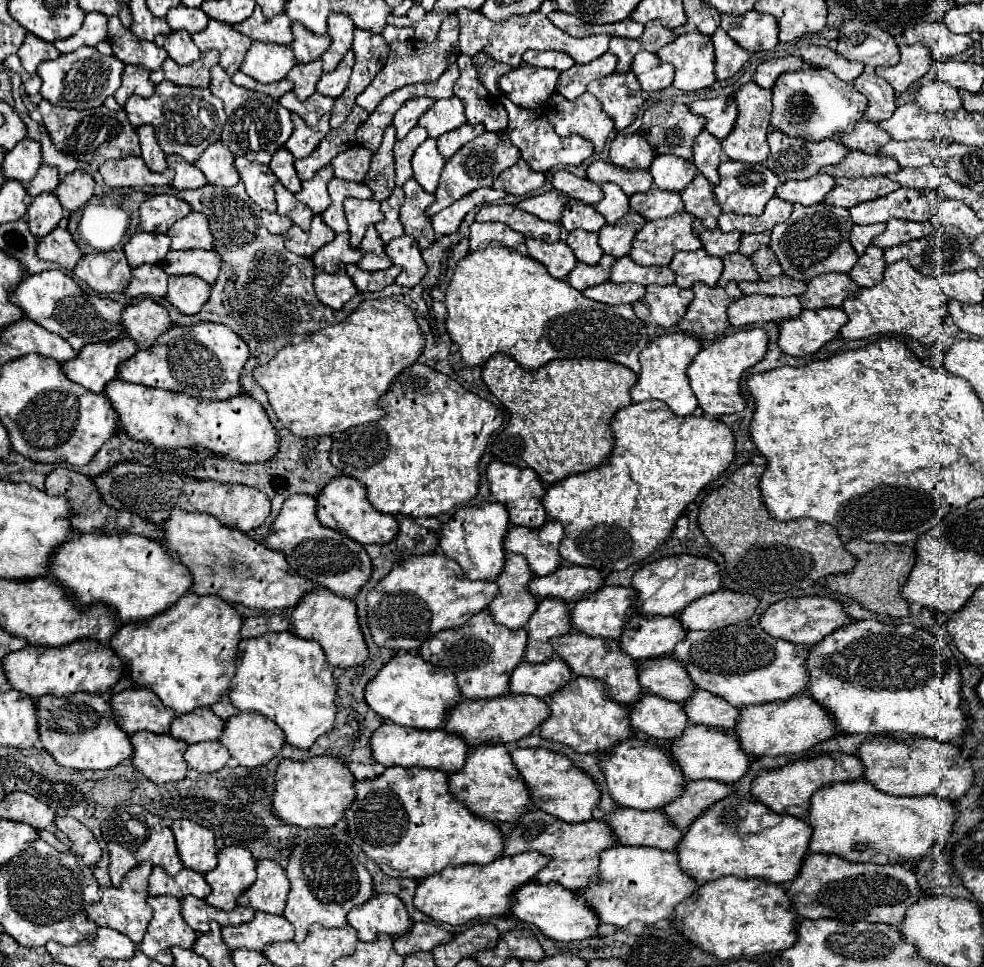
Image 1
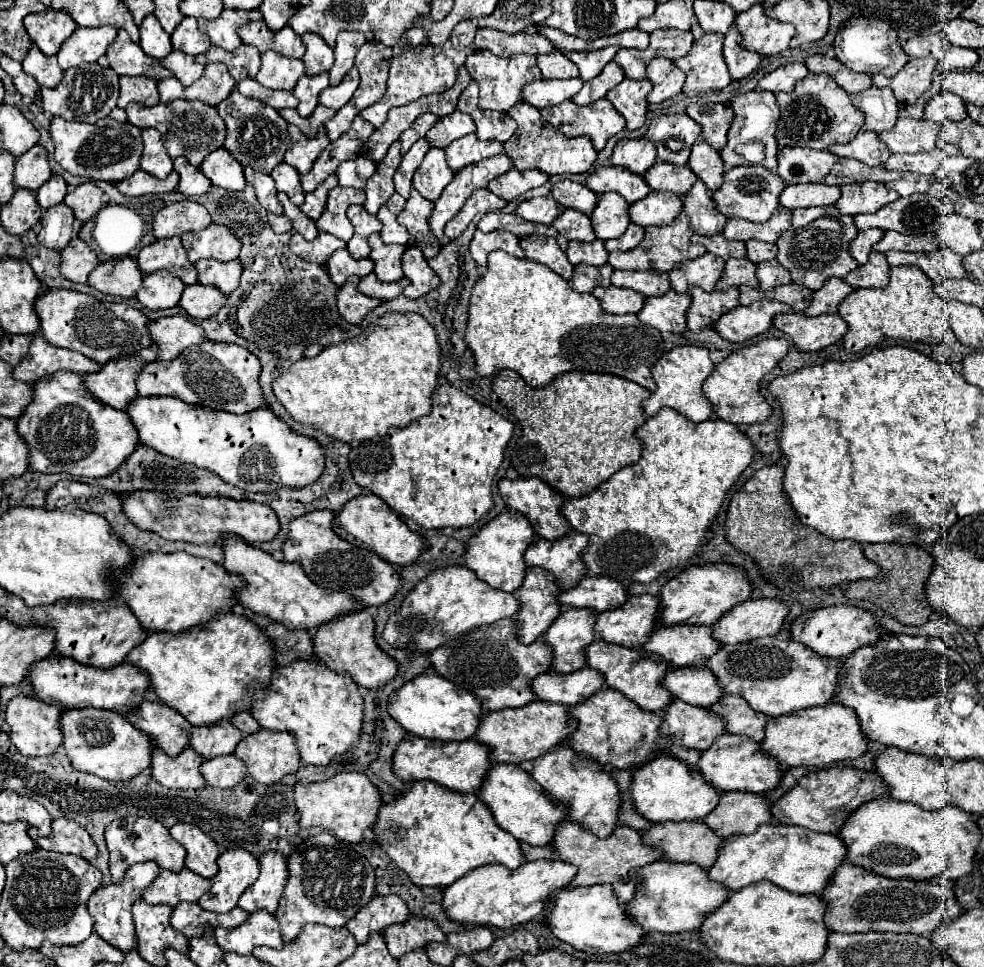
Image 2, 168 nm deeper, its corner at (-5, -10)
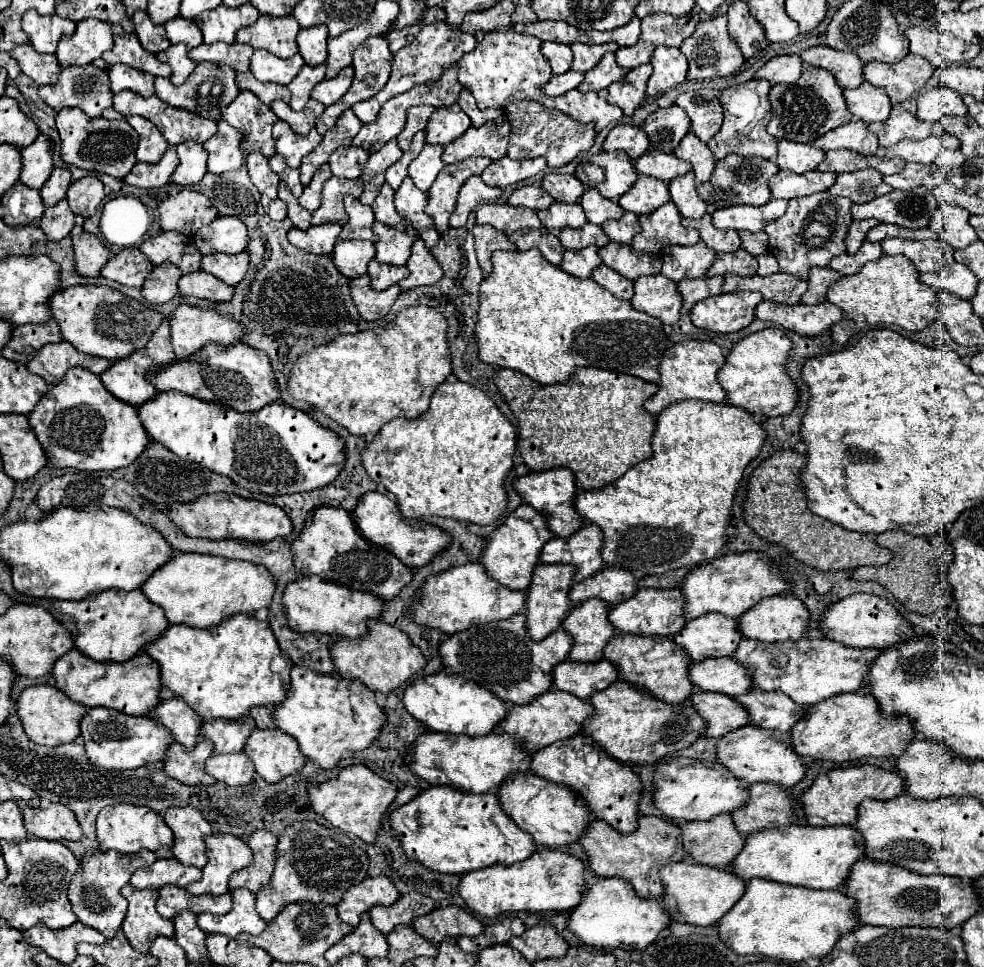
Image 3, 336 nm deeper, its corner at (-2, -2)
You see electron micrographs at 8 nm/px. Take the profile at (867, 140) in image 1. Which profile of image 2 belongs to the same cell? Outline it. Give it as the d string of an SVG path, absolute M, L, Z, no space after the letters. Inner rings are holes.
M861 131L853 139L853 143L831 145L829 151L839 157L853 157L857 161L863 161L869 167L877 167L877 165L885 163L891 155L891 151L885 147L885 143L873 131Z

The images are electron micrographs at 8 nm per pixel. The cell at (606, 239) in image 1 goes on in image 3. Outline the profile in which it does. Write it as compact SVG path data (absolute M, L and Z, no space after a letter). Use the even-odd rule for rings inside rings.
M626 213L622 215L622 219L618 221L608 221L602 225L604 233L610 237L610 241L616 243L632 243L632 239L638 235L640 231L640 223L638 223L638 215L636 213Z

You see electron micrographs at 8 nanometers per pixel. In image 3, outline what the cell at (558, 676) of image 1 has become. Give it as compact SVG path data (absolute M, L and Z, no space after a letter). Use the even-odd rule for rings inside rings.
M564 661L554 669L554 687L568 691L580 699L590 699L592 693L604 691L618 679L618 669L610 661L598 663L574 663Z

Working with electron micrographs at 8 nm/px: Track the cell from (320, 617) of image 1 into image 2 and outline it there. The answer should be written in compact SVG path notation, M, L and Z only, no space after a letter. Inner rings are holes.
M365 609L351 611L351 615L345 615L343 619L331 619L331 623L323 623L323 627L315 631L313 637L315 655L329 669L337 673L341 671L349 673L351 679L355 679L355 683L365 689L383 687L389 679L395 677L397 663L391 657L383 655L383 651L377 647L373 629L375 629L375 621Z

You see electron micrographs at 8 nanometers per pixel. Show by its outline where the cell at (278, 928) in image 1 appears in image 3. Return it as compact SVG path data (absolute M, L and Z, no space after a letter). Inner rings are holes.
M244 887L240 889L230 889L232 895L232 911L228 915L210 915L210 913L200 913L198 915L198 925L206 933L222 933L234 939L238 933L250 933L250 935L260 935L266 929L264 919L256 913L254 899L256 895Z

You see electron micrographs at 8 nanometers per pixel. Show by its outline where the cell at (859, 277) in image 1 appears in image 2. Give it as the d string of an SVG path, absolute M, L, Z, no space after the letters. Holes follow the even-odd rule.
M871 251L869 261L865 265L859 265L855 271L851 271L845 281L853 289L871 289L871 287L885 287L889 283L889 265L883 253Z

